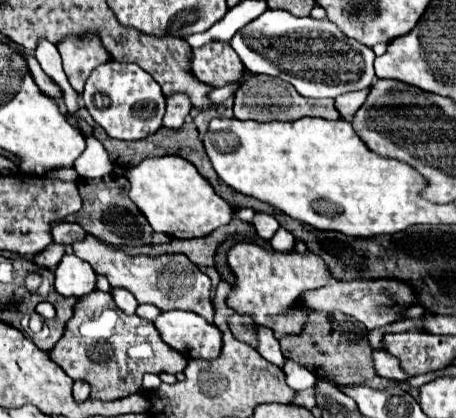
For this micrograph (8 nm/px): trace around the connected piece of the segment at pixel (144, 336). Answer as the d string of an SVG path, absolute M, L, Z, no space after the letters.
M103 291L89 293L77 301L63 337L49 355L69 377L91 385L89 399L93 401L115 401L141 391L145 373L167 371L175 375L187 367L185 357L161 341L161 335L151 321L137 315L125 315L115 305L113 297Z

